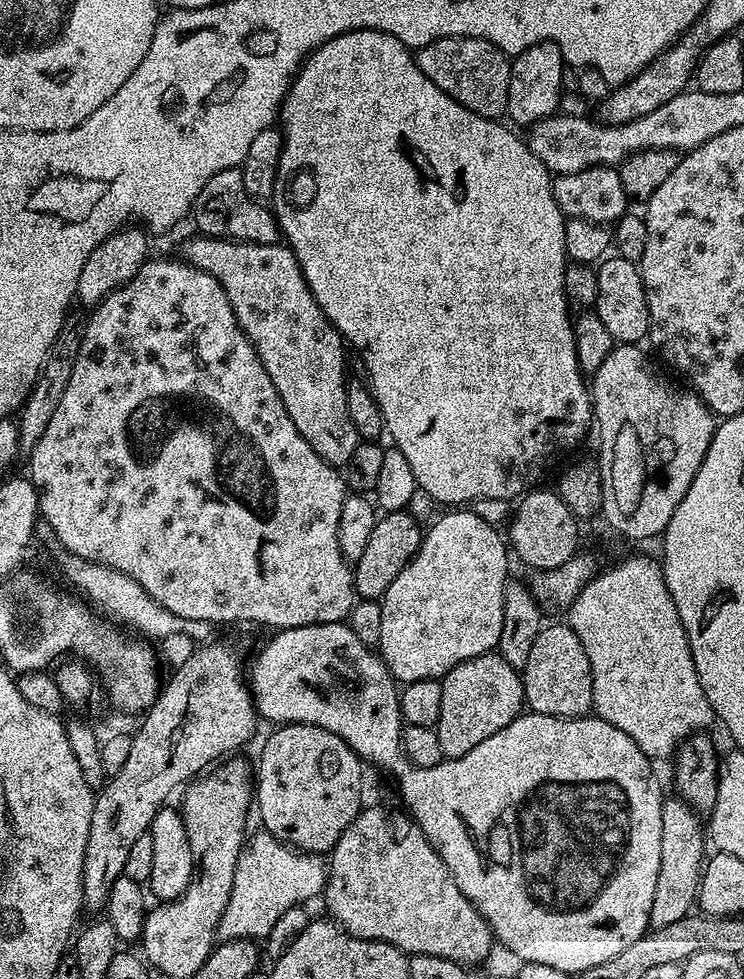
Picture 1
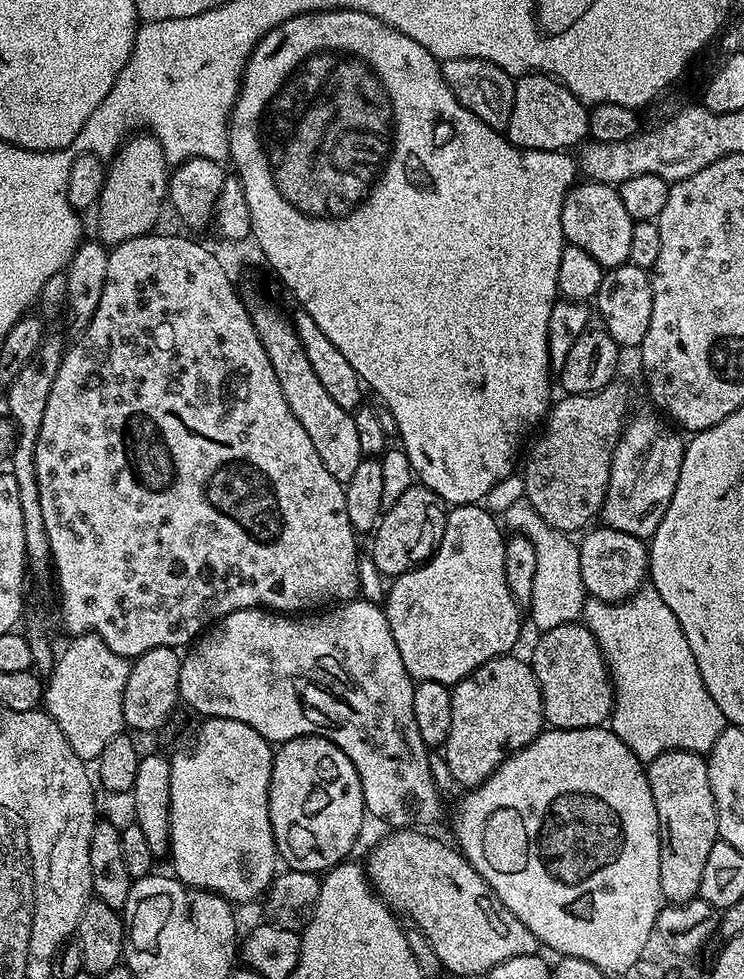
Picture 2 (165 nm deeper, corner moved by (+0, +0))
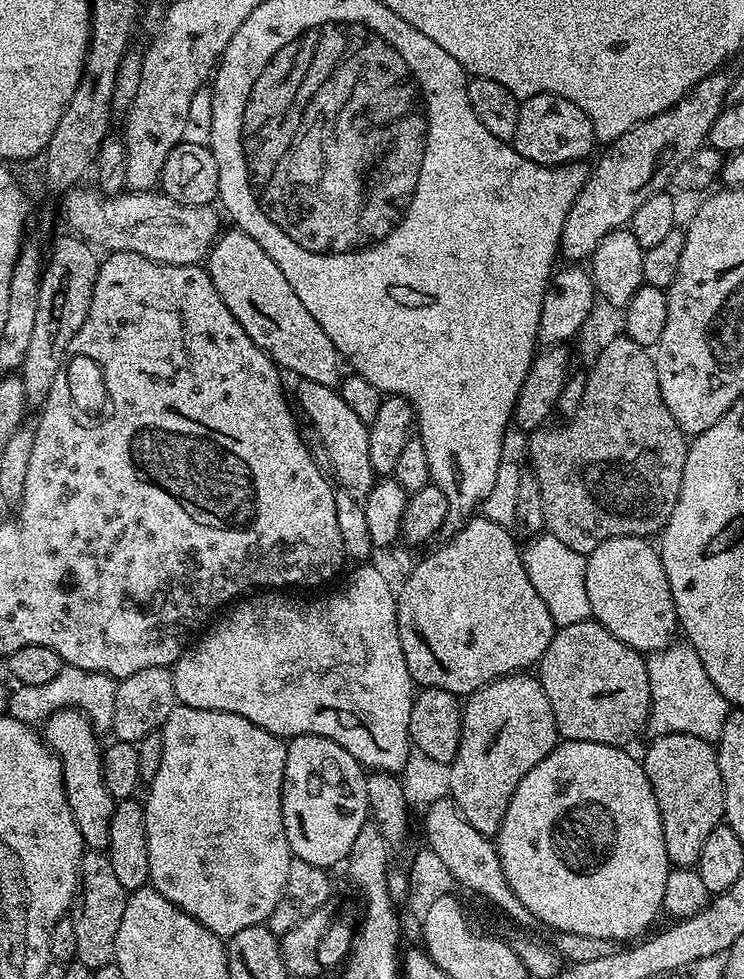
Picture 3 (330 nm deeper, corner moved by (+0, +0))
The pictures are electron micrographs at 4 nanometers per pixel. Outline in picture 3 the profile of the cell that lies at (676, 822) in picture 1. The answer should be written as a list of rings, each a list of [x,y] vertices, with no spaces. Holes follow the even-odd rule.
[[[681,732],[657,736],[651,743],[642,763],[658,802],[668,862],[677,868],[691,868],[698,862],[710,830],[724,818],[724,787],[716,750],[713,741]]]

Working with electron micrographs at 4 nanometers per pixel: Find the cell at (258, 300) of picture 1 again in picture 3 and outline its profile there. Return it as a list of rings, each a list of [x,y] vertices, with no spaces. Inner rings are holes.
[[[300,380],[297,385],[296,398],[300,402],[301,410],[316,430],[316,436],[320,439],[329,462],[332,463],[331,475],[335,483],[362,502],[368,497],[378,479],[374,466],[370,464],[368,425],[362,422],[362,418],[358,418],[358,414],[354,414],[354,410],[350,410],[350,406],[346,406],[336,388],[309,380]]]

